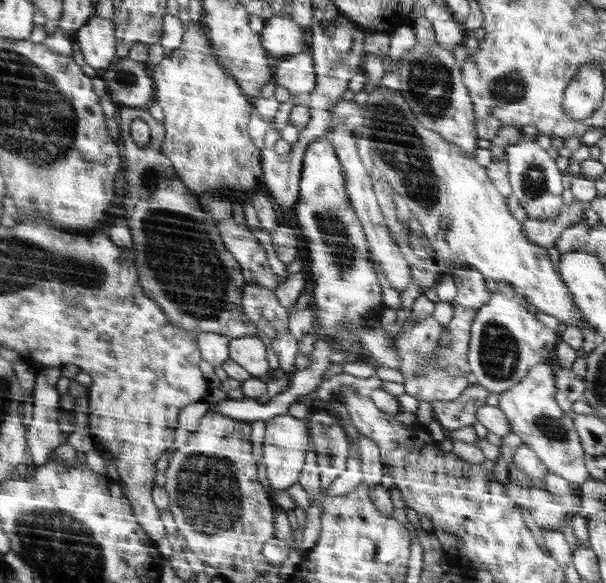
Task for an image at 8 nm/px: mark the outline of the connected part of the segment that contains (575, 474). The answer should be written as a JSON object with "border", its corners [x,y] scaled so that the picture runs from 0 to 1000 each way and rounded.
{"border":[[[901,621],[880,630],[851,662],[823,674],[822,696],[840,720],[843,743],[888,780],[906,810],[959,834],[974,815],[959,751],[947,734],[946,710],[927,707],[914,676],[919,676],[919,655],[914,655],[914,635]]]}

